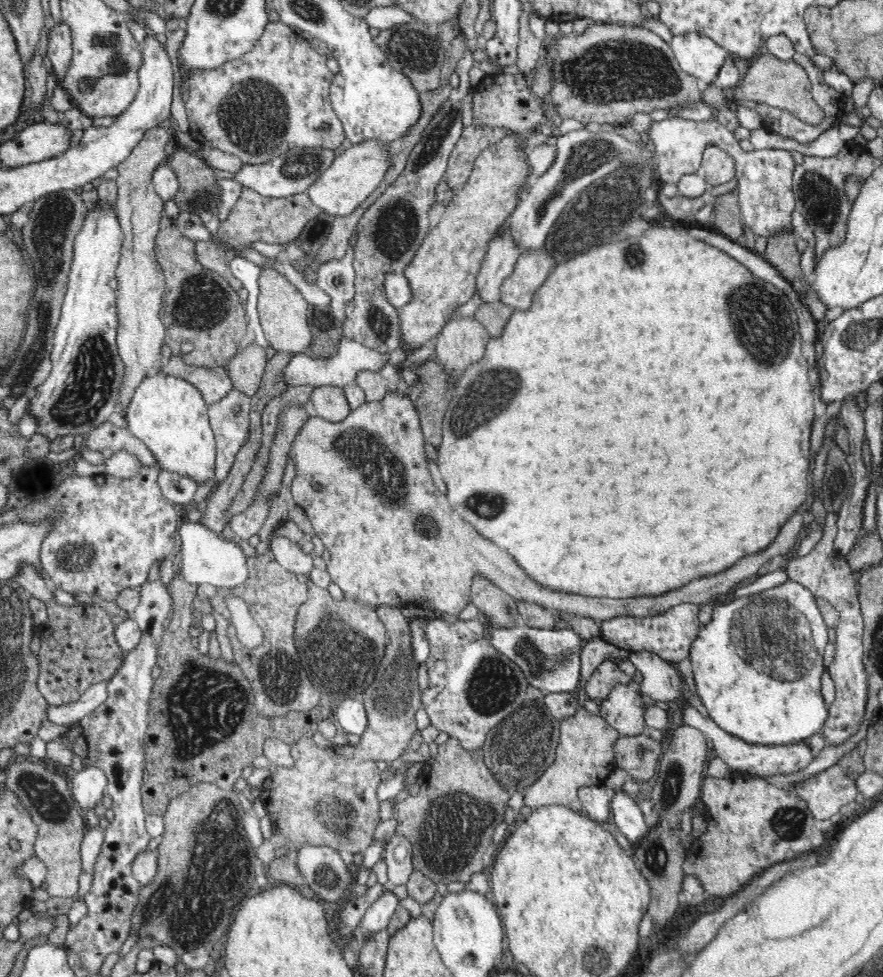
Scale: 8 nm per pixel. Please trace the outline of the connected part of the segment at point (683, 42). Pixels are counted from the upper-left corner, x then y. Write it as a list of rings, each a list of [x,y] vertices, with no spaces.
[[[700,33],[673,35],[669,43],[682,70],[696,77],[702,86],[716,83],[720,67],[730,57],[725,48]]]

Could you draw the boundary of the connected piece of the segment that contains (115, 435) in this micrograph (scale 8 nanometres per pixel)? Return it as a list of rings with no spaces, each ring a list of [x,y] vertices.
[[[110,421],[102,423],[90,432],[84,445],[88,449],[100,452],[104,448],[110,448],[114,452],[124,450],[136,455],[144,466],[156,465],[154,453],[142,441],[138,440],[130,430],[115,426]]]

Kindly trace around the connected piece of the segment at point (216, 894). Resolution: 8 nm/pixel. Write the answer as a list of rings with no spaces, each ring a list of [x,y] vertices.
[[[210,781],[196,783],[196,786],[192,786],[190,790],[186,790],[184,794],[176,795],[171,798],[170,802],[167,802],[165,813],[162,816],[164,820],[164,836],[158,840],[160,845],[158,846],[156,852],[158,872],[150,884],[141,886],[138,902],[136,902],[136,908],[134,908],[134,912],[132,912],[132,916],[130,918],[130,934],[133,933],[136,936],[136,941],[144,935],[149,935],[154,938],[158,944],[157,946],[166,945],[171,949],[174,949],[179,960],[185,952],[188,952],[195,947],[203,946],[205,948],[209,948],[212,944],[219,945],[223,942],[228,925],[231,925],[231,916],[233,915],[235,906],[246,895],[253,895],[256,892],[257,888],[254,876],[261,868],[260,862],[257,861],[256,850],[252,847],[252,845],[250,845],[250,842],[248,842],[248,837],[246,837],[246,832],[244,831],[244,826],[242,825],[242,815],[246,813],[246,810],[243,810],[242,808],[242,802],[238,800],[238,797],[236,797],[232,791],[220,789],[217,785],[214,785],[214,783],[210,783]]]

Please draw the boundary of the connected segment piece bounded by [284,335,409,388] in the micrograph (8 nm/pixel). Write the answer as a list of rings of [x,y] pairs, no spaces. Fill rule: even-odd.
[[[340,335],[340,343],[337,344],[338,354],[326,359],[312,360],[306,354],[294,356],[288,366],[284,368],[284,375],[286,376],[286,383],[288,388],[297,387],[298,385],[310,385],[311,387],[332,385],[345,387],[354,383],[357,375],[364,370],[372,372],[380,372],[385,365],[400,365],[403,361],[409,358],[409,352],[405,348],[398,348],[390,354],[383,354],[378,350],[371,350],[366,346],[360,345]]]

